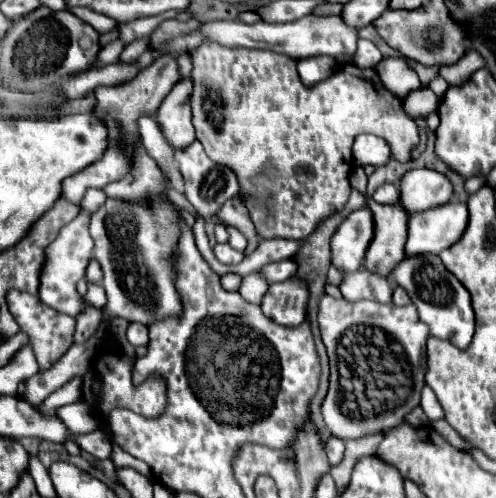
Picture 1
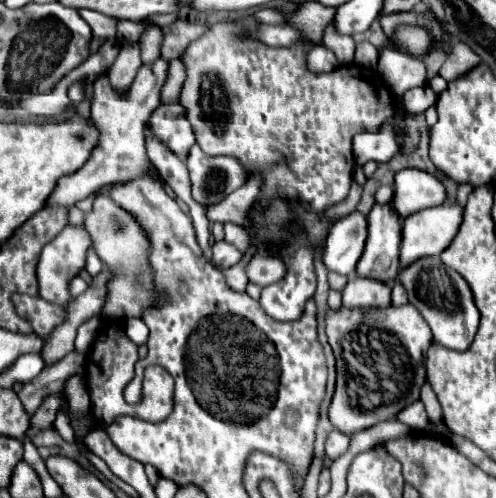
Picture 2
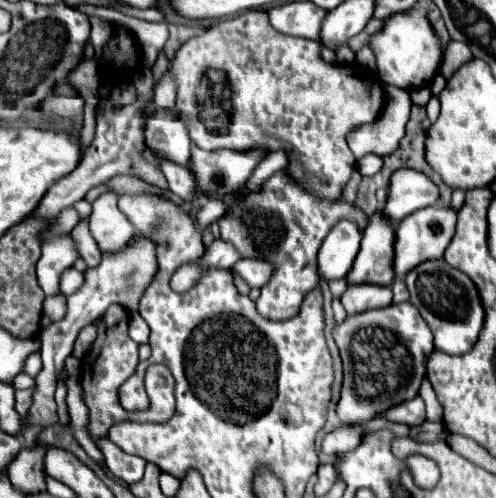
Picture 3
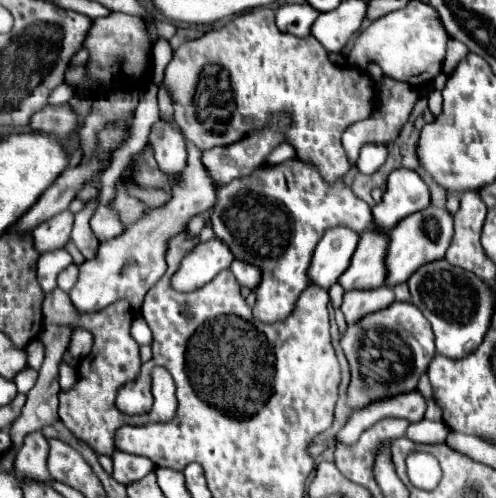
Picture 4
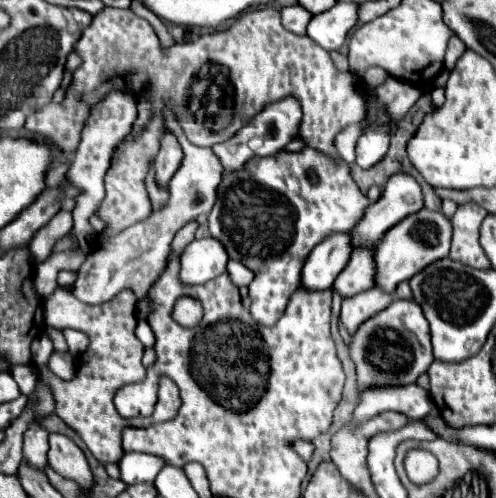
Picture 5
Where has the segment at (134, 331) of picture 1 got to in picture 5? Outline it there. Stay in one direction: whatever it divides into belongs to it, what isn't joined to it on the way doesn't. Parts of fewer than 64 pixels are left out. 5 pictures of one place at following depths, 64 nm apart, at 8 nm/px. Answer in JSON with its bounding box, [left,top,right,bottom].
[136,320,156,348]

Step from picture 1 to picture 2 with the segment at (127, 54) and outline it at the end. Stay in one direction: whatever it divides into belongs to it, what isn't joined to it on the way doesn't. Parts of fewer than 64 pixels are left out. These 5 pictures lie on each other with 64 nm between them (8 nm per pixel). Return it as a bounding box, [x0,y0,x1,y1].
[108,44,142,90]

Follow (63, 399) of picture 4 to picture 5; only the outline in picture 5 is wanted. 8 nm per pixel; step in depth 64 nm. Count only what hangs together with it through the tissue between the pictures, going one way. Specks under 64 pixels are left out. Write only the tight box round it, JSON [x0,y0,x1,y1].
[38,287,180,464]

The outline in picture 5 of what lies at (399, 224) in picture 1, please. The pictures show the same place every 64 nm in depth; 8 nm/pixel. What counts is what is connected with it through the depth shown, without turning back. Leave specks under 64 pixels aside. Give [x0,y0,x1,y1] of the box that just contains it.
[334,248,374,298]

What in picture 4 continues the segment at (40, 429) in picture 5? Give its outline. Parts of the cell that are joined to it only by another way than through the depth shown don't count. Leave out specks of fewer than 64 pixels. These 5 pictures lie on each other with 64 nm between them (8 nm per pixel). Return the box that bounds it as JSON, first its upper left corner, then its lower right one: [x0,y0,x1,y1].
[14,432,52,482]

